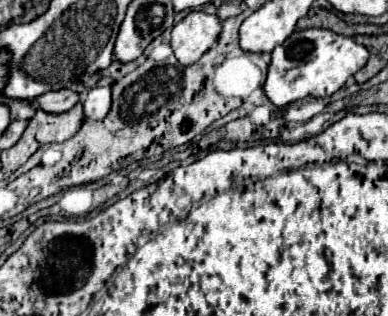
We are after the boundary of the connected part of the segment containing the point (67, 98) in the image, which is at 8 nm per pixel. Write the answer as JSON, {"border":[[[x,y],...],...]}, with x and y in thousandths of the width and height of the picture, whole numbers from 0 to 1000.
{"border":[[[160,282],[160,288],[129,288],[129,294],[113,294],[113,301],[93,307],[88,339],[103,345],[103,351],[149,364],[149,358],[180,351],[201,320],[206,320],[201,294],[191,294],[180,282]]]}

